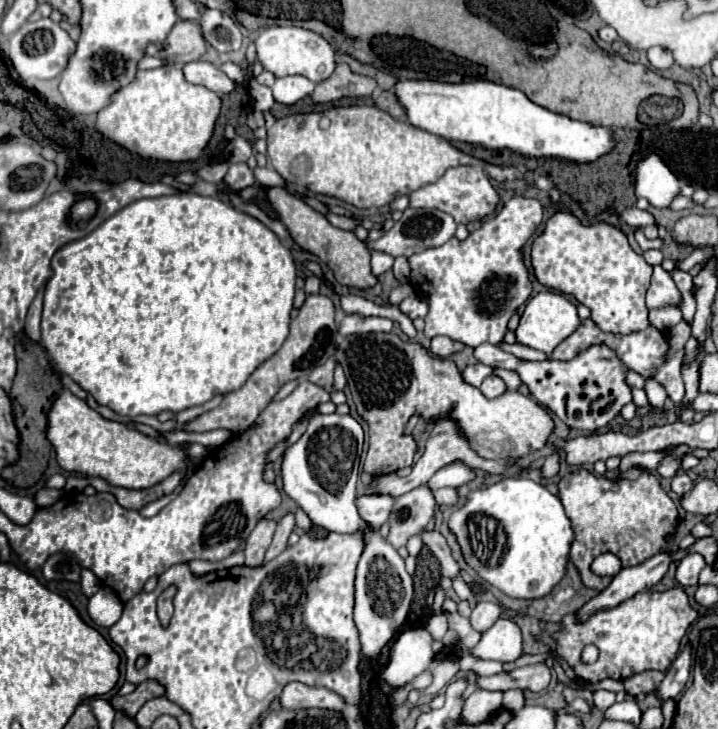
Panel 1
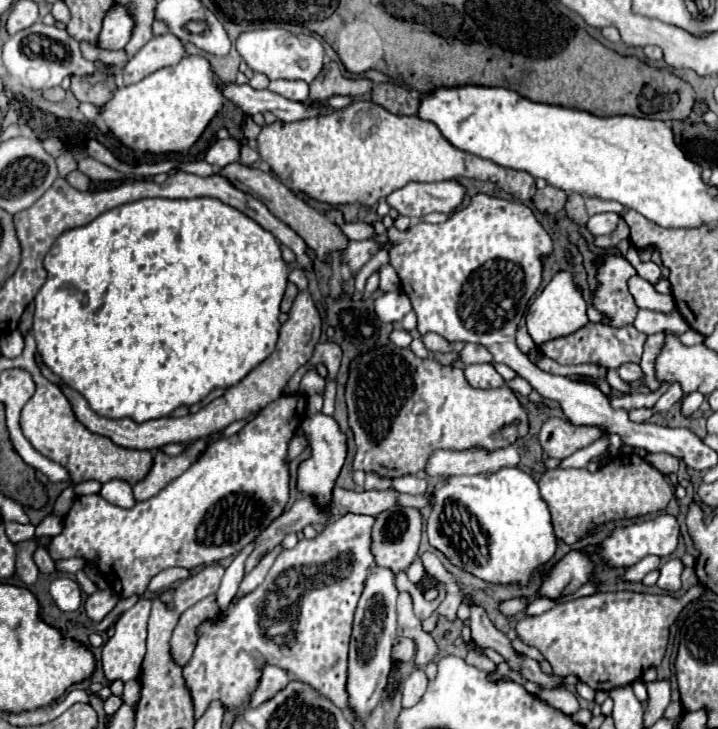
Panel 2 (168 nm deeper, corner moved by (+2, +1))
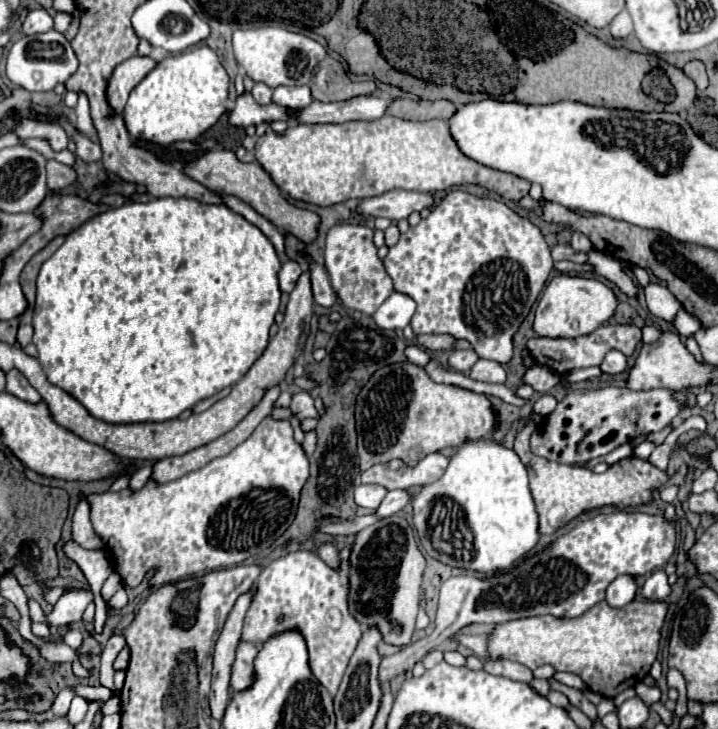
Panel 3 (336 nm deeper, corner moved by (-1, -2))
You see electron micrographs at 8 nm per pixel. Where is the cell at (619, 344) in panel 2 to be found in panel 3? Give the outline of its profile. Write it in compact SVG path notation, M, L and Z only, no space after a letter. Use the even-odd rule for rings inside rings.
M603 324L595 332L577 336L577 338L543 338L543 336L533 336L527 340L527 350L535 358L537 364L551 368L557 374L565 374L577 368L587 368L587 366L599 366L603 356L609 350L619 350L625 356L631 356L637 346L641 344L641 330L637 326L623 326L623 324Z

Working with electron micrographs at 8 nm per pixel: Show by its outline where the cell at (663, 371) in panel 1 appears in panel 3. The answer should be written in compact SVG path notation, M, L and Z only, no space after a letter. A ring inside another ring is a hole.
M609 350L599 368L601 368L601 372L607 372L607 374L625 372L627 370L627 358L617 350Z

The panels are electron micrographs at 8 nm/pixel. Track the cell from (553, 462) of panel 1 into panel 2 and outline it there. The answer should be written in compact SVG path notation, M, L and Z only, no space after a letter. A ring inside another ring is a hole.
M548 419L542 425L542 431L538 435L538 443L544 449L548 457L564 459L572 455L574 451L590 445L602 435L598 427L586 427L586 425L572 425L564 423L560 419Z

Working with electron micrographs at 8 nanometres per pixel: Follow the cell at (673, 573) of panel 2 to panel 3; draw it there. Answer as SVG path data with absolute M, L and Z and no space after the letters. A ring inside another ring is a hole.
M655 570L641 586L641 596L647 600L665 600L669 592L671 588L667 584L667 574L663 570Z

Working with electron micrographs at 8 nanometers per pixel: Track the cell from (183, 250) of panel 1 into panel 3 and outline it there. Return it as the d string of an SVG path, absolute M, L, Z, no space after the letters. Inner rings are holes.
M157 198L157 200L151 200L151 202L129 202L129 204L123 204L119 208L109 208L101 214L97 214L95 218L87 220L83 226L79 226L77 230L73 230L67 240L63 242L63 246L49 258L43 262L41 270L39 270L39 276L37 276L37 300L35 300L35 312L33 312L33 320L31 320L31 326L33 326L33 344L37 346L37 358L39 358L39 364L43 366L43 372L47 376L47 380L53 384L53 386L59 386L61 390L65 390L67 394L71 394L77 402L81 402L87 412L91 416L95 416L97 420L103 420L103 422L109 422L109 424L131 424L131 422L165 422L165 420L173 420L177 418L183 410L189 410L193 408L199 400L203 398L209 398L217 392L221 392L225 386L233 386L235 382L239 382L245 372L253 366L253 362L263 354L263 350L267 348L267 342L269 342L269 328L273 324L273 318L279 310L279 298L281 298L281 290L279 290L279 280L277 280L277 272L281 270L281 262L275 254L275 248L273 244L267 240L267 236L257 228L253 226L251 222L247 222L241 214L229 210L225 204L217 204L217 206L209 206L209 204L201 204L201 202L195 202L195 200L189 200L189 198Z

